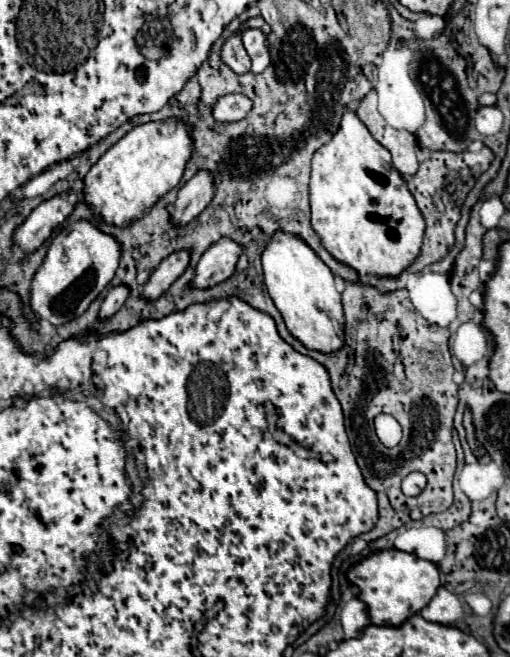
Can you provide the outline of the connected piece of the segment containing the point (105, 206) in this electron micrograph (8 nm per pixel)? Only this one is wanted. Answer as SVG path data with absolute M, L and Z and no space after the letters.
M152 121L134 127L116 145L112 145L86 173L82 201L114 227L128 227L170 189L174 189L184 173L184 165L192 153L192 137L180 121Z

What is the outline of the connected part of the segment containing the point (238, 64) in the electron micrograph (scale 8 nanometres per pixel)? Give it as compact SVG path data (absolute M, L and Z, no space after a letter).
M228 37L222 45L222 53L220 59L224 65L228 65L234 73L248 73L250 71L250 57L242 45L242 41L238 37Z

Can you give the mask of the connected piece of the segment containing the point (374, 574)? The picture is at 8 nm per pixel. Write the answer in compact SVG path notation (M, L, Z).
M386 549L386 551L372 553L364 561L352 565L346 571L346 579L360 589L358 599L366 603L370 623L372 625L390 625L390 627L400 627L412 613L420 613L424 609L424 605L428 605L428 601L434 597L434 593L440 587L440 571L438 571L438 567L434 563L424 561L424 559L420 559L420 557L412 555L412 553L398 551L398 549Z

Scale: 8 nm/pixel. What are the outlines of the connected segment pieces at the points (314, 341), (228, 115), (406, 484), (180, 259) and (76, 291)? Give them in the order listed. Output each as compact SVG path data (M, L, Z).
M278 229L264 247L262 271L266 289L282 313L288 331L308 349L324 353L328 353L328 349L340 349L340 341L344 341L342 301L340 293L336 291L334 273L316 255L316 251L298 235Z
M218 97L212 105L212 117L216 121L240 121L248 115L248 109L252 109L252 103L248 99L240 97Z
M418 471L412 472L402 481L402 491L406 495L420 495L426 487L426 477Z
M180 251L180 253L172 253L168 255L150 275L148 283L142 287L140 297L146 301L156 301L164 291L168 291L168 287L184 273L184 269L188 267L190 261L190 253Z
M88 221L66 225L54 237L42 265L32 277L30 307L38 313L42 321L48 321L50 325L62 325L80 317L112 281L118 259L120 243L110 235L104 235Z

